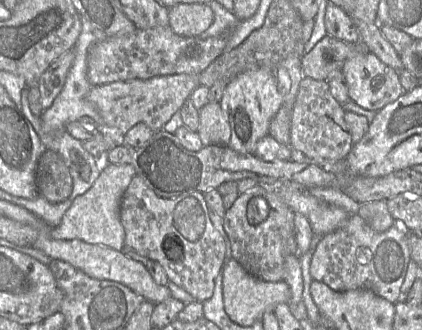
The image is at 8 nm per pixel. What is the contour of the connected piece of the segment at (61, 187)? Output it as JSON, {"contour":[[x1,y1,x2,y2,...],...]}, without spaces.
{"contour":[[45,150,36,166,38,194,51,203,60,203,69,198,73,182,69,168,61,155,53,150]]}

